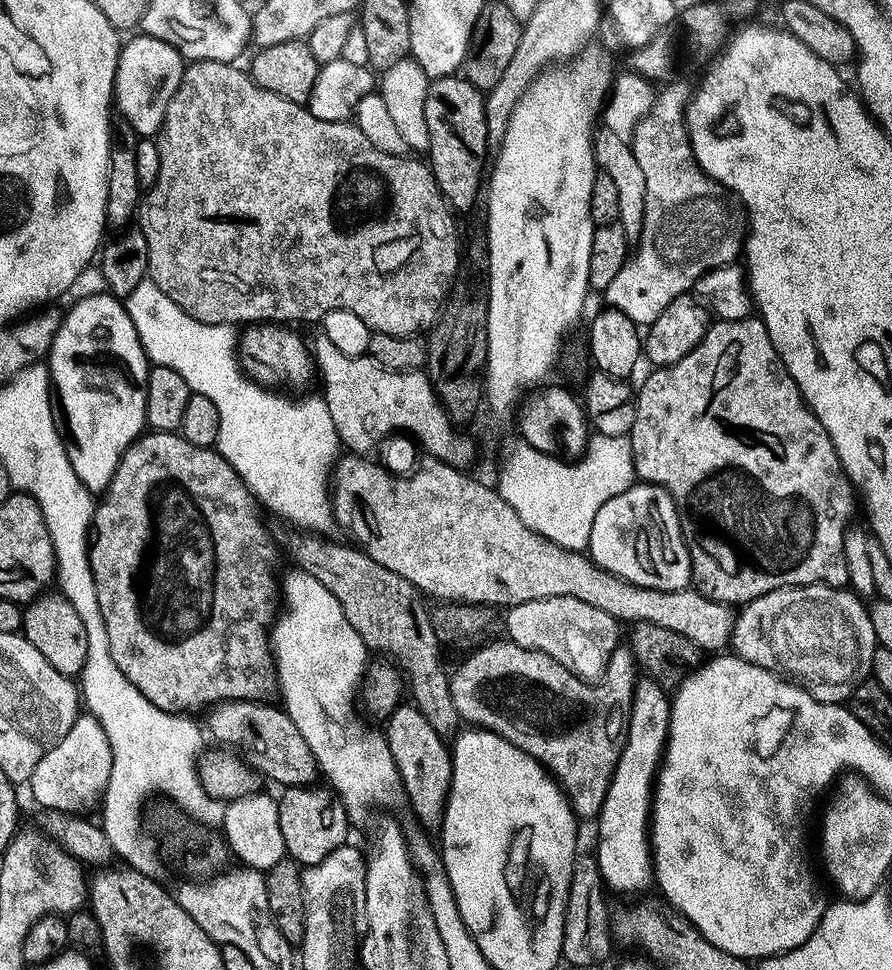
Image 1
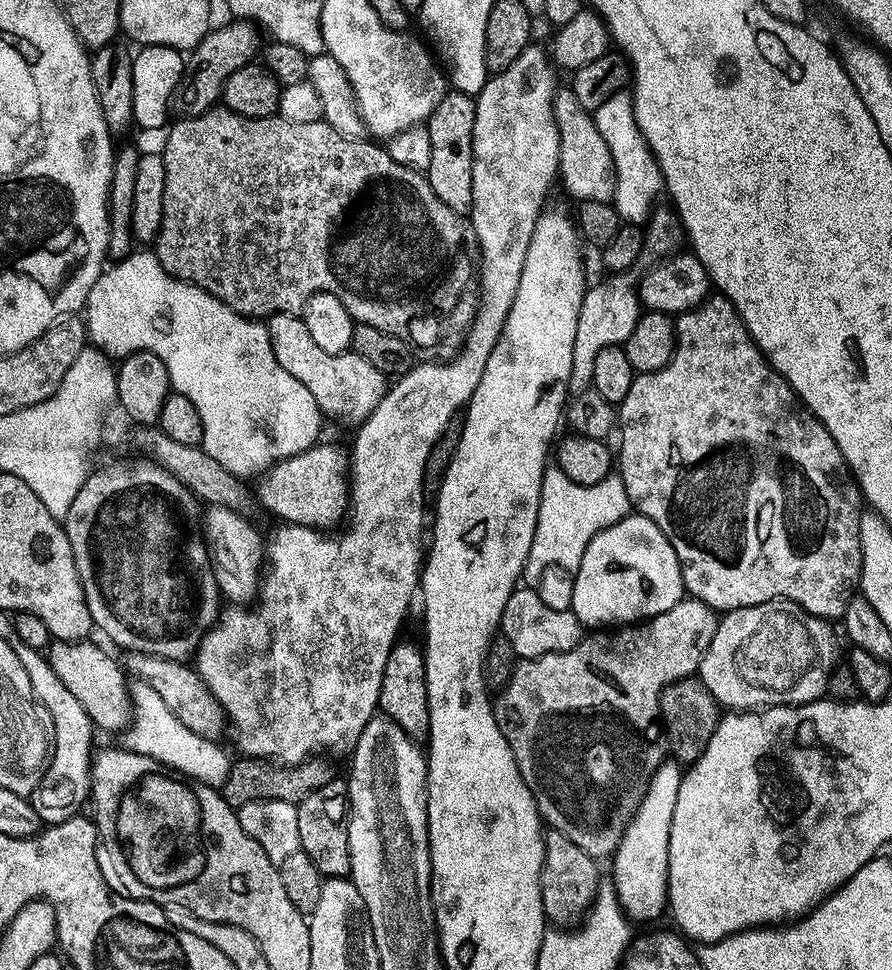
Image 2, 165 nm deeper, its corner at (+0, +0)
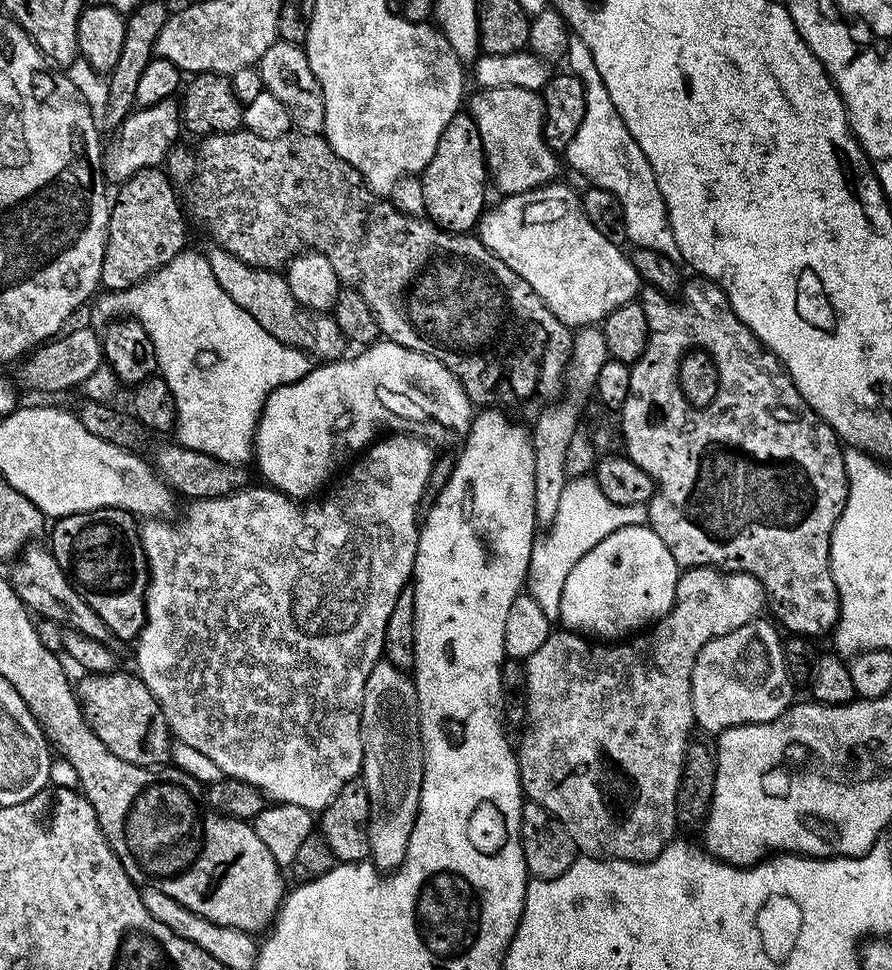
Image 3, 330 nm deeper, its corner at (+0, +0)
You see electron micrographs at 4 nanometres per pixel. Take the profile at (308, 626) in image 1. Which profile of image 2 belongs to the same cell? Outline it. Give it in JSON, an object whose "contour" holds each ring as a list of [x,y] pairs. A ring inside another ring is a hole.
{"contour":[[[209,507],[208,517],[204,520],[203,535],[212,562],[212,571],[216,573],[216,585],[221,593],[232,602],[248,602],[257,595],[258,577],[266,560],[266,544],[256,533],[256,528],[239,511],[224,507]]]}

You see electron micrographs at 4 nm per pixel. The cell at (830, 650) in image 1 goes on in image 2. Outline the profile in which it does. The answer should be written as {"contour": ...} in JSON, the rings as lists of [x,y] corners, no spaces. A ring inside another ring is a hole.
{"contour":[[[771,600],[766,604],[739,608],[733,612],[723,613],[719,617],[716,629],[714,630],[714,638],[710,638],[710,646],[702,658],[698,675],[706,686],[706,690],[710,690],[710,694],[715,698],[716,703],[724,710],[759,710],[763,707],[795,706],[812,703],[813,700],[821,699],[827,693],[829,678],[839,663],[837,660],[840,648],[836,632],[833,628],[835,627],[831,621],[818,619],[791,600]]]}

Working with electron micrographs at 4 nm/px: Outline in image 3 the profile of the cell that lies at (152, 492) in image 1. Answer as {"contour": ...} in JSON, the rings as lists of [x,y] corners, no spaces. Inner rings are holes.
{"contour":[[[99,508],[59,517],[53,524],[56,525],[52,528],[50,549],[68,579],[79,585],[85,599],[101,616],[113,637],[135,637],[145,619],[144,598],[148,591],[148,559],[144,556],[144,547],[140,545],[137,517],[120,508]]]}

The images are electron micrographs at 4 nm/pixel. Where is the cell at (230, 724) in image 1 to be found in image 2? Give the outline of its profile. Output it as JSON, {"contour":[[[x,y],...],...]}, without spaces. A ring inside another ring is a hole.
{"contour":[[[128,652],[123,657],[125,669],[133,676],[136,675],[143,683],[150,685],[155,693],[162,698],[162,702],[169,706],[170,712],[184,726],[194,730],[199,737],[207,740],[219,741],[226,729],[227,717],[224,708],[214,698],[212,692],[204,684],[199,674],[187,663],[178,660],[164,659],[161,656],[146,655],[145,652]]]}

